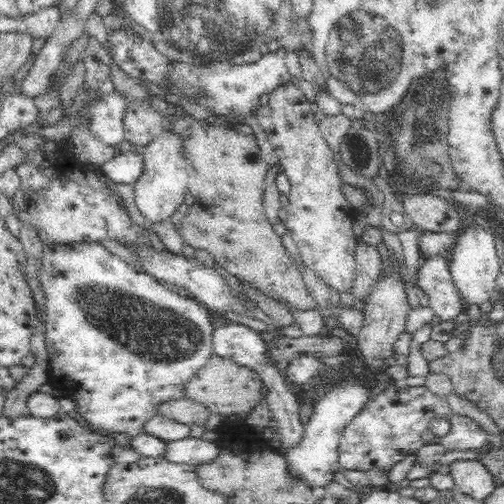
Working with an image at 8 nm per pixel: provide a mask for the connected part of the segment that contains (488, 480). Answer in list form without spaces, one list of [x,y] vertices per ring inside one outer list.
[[[458,459],[449,464],[456,491],[468,494],[474,500],[486,502],[497,487],[493,476],[480,460]]]

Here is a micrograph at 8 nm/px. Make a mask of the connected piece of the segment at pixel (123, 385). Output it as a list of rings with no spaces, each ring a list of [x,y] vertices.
[[[44,242],[40,254],[41,264],[37,288],[41,290],[44,305],[38,307],[36,299],[34,300],[40,324],[43,324],[45,327],[45,343],[47,344],[48,364],[52,384],[56,384],[56,388],[68,388],[68,394],[64,394],[64,396],[70,396],[70,399],[76,404],[75,411],[78,413],[78,418],[84,420],[85,424],[95,428],[102,428],[102,430],[108,430],[108,432],[122,432],[122,434],[135,437],[137,434],[142,433],[142,426],[144,426],[146,420],[158,415],[160,403],[185,398],[184,382],[188,382],[195,372],[202,369],[208,362],[208,358],[213,353],[213,327],[211,326],[210,318],[208,318],[210,311],[205,305],[202,305],[193,298],[184,298],[184,296],[178,296],[174,292],[170,292],[170,302],[168,300],[164,302],[164,298],[168,298],[168,290],[166,290],[165,286],[148,274],[136,272],[120,256],[110,253],[99,242]]]

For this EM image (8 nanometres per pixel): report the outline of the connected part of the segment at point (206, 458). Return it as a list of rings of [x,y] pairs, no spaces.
[[[186,437],[172,442],[164,442],[164,454],[162,457],[170,463],[198,465],[210,462],[214,456],[218,456],[218,445],[212,438]]]

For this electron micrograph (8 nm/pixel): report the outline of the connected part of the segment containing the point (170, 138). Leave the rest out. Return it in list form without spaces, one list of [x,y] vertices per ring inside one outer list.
[[[180,128],[164,130],[143,150],[143,170],[133,184],[134,201],[147,224],[170,220],[183,203],[187,193],[188,175],[184,169],[184,157],[180,153]]]

